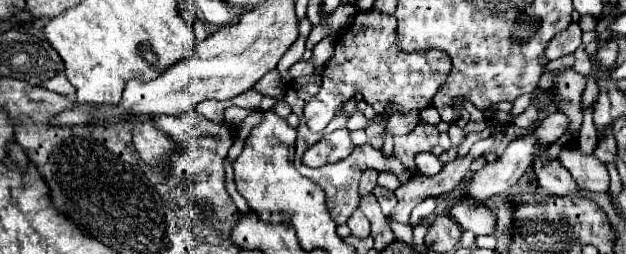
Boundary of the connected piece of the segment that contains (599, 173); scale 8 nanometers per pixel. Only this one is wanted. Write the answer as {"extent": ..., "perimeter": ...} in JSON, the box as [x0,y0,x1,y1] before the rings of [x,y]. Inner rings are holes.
{"extent":[559,146,609,192],"perimeter":[[[567,146],[561,148],[559,162],[571,172],[579,188],[591,190],[591,192],[607,192],[609,190],[609,172],[603,162],[599,162],[595,156],[583,156],[579,148],[567,150]]]}

